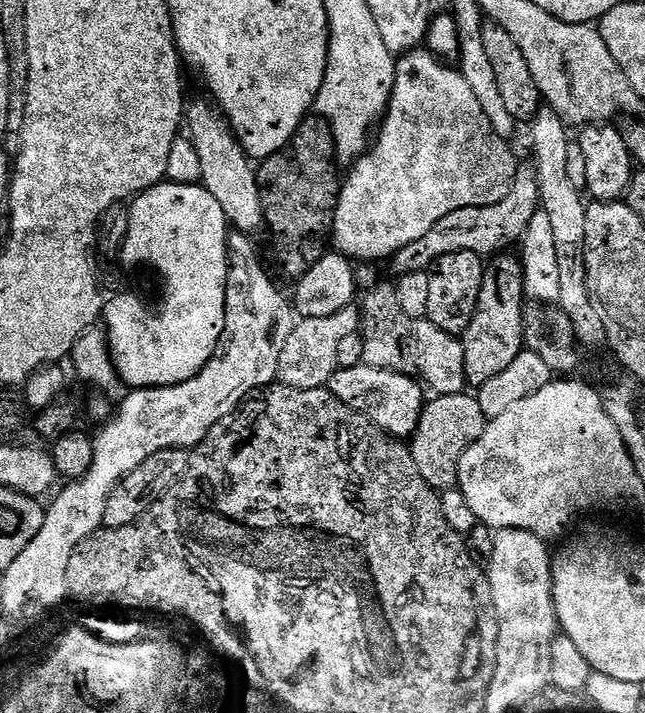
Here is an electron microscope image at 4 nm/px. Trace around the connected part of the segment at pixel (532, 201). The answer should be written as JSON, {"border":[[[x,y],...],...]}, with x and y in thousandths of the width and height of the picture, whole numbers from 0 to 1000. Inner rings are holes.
{"border":[[[812,233],[800,237],[800,255],[794,259],[791,272],[778,278],[778,283],[761,286],[752,292],[724,292],[722,295],[704,295],[704,300],[691,300],[676,313],[654,334],[623,345],[606,360],[605,370],[614,380],[616,388],[628,387],[637,381],[654,381],[668,377],[676,366],[687,359],[705,359],[709,356],[733,356],[740,353],[744,359],[761,360],[774,355],[777,349],[798,344],[812,335],[816,317],[822,317],[822,306],[837,292],[837,262],[831,254],[829,234]],[[781,346],[781,348],[775,348]],[[763,353],[763,355],[761,355]]]}

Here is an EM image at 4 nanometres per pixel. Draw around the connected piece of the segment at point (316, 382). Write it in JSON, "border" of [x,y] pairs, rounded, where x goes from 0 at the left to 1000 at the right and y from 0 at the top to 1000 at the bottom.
{"border":[[[541,429],[512,440],[512,446],[481,446],[454,453],[453,466],[437,485],[431,508],[431,533],[445,544],[487,547],[502,544],[527,516],[524,484],[535,474],[553,470],[558,463],[558,438]]]}

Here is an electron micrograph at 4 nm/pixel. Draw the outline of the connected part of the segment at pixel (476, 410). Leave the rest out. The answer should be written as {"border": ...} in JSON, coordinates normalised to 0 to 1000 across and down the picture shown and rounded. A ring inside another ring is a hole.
{"border":[[[715,553],[712,555],[676,555],[657,568],[648,586],[645,606],[636,614],[636,627],[642,654],[648,654],[648,665],[674,684],[678,691],[699,690],[709,683],[707,666],[716,648],[716,637],[747,614],[750,599],[757,596],[758,585],[747,581],[747,569],[736,554]]]}

